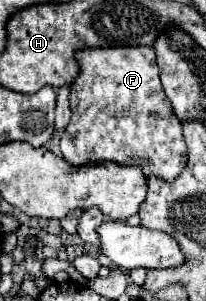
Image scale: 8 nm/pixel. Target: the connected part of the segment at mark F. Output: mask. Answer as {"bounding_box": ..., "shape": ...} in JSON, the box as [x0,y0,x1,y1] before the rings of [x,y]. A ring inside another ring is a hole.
{"bounding_box":[61,46,187,180],"shape":[[[115,46],[115,48],[85,48],[75,52],[79,60],[79,76],[71,84],[71,122],[61,138],[63,158],[73,166],[87,162],[113,160],[117,164],[135,164],[145,176],[155,174],[163,180],[175,180],[187,162],[187,148],[183,144],[181,122],[175,116],[171,102],[163,92],[159,68],[155,64],[155,50],[151,46]]]}

